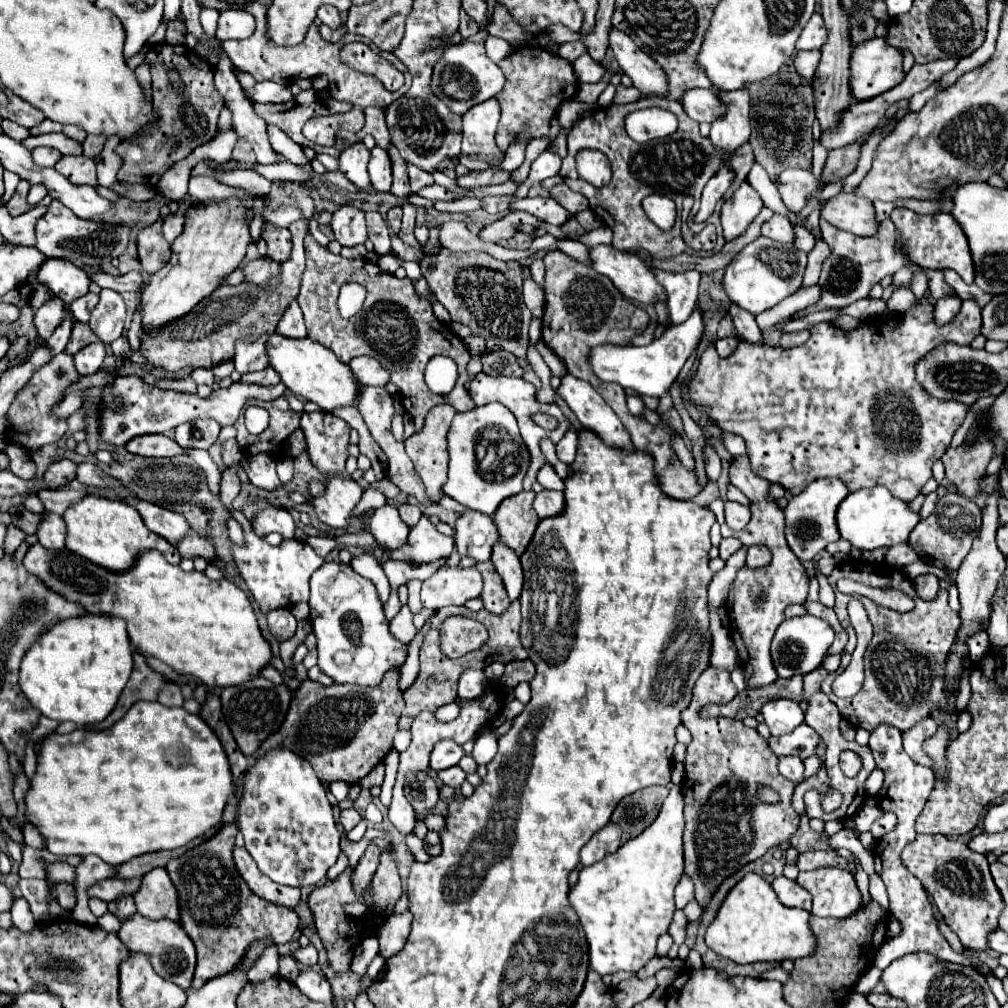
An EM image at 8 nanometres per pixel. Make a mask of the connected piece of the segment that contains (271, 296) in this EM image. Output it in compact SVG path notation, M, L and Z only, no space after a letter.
M299 219L289 226L293 236L293 252L291 258L281 264L281 290L263 292L257 286L219 286L213 294L203 298L189 314L157 328L149 330L141 336L139 352L141 356L155 368L165 372L179 372L183 368L215 368L235 354L235 344L239 338L255 338L261 334L271 334L277 328L285 306L289 306L289 298L297 298L301 288L301 274L305 270L305 252L303 238L307 234L307 222Z

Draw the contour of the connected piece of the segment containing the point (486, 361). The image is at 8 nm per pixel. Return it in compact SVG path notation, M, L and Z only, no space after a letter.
M493 350L483 356L483 372L489 376L523 376L523 368L519 366L517 358L503 350Z

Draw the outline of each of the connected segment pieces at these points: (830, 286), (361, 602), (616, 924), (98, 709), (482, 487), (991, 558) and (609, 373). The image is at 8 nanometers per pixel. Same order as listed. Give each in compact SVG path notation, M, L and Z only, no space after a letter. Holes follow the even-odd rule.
M821 220L821 232L823 232L823 240L831 248L831 254L823 262L823 268L821 268L821 278L819 278L821 298L819 298L817 304L797 312L793 318L803 318L803 316L819 312L819 310L843 308L843 306L849 306L849 304L853 304L857 300L863 300L863 298L867 298L869 290L875 284L879 284L885 276L893 276L901 268L909 268L913 274L923 272L923 268L919 264L911 262L901 250L895 248L895 244L897 244L897 230L895 230L891 220L881 222L877 226L877 234L865 236L865 238L845 230L839 230L839 228L831 226L831 224L827 224L825 220Z
M325 562L311 576L311 626L317 638L319 668L335 682L375 686L385 670L401 666L407 658L407 644L389 634L389 622L371 580L341 562Z
M671 786L671 792L663 802L657 820L645 832L641 832L637 838L627 840L617 852L609 854L607 858L581 868L579 880L569 892L569 904L583 926L589 946L589 964L601 976L619 970L637 972L655 956L657 938L669 930L675 912L673 890L683 874L681 836L683 836L683 794L679 786Z
M83 614L57 622L29 646L21 660L19 686L43 716L85 726L107 718L131 676L131 668L125 620L107 614Z
M489 402L485 406L477 406L477 408L469 410L469 412L457 412L455 418L453 418L451 430L447 434L447 442L449 442L449 478L443 484L443 492L447 496L455 498L459 504L463 504L463 506L467 506L471 510L479 510L483 514L493 516L497 506L505 498L509 498L509 496L523 490L521 480L523 480L525 470L529 466L529 454L525 450L525 444L521 442L517 420L513 418L513 412L507 410L503 404ZM493 426L505 428L507 434L513 438L513 446L507 448L505 456L501 456L497 452L497 460L491 466L483 468L483 466L479 466L479 460L475 456L475 444L477 444L481 432L485 428L493 428Z
M991 494L987 500L987 506L983 508L983 526L981 526L981 534L977 536L977 542L973 542L971 552L967 554L965 562L961 564L961 568L955 574L955 582L959 588L959 600L961 600L961 628L957 632L957 640L953 644L953 654L947 656L947 666L945 666L945 682L953 688L957 682L957 674L961 674L961 666L963 660L969 656L969 646L967 646L967 638L983 632L985 630L985 622L989 622L989 614L991 614L991 598L995 594L997 582L1005 572L1005 556L1001 554L1001 550L995 544L995 532L999 528L997 522L997 494Z
M699 308L691 312L691 316L683 324L669 326L663 336L655 338L647 346L597 346L591 350L591 366L593 372L605 382L617 382L623 388L633 388L643 396L661 398L669 392L671 384L679 376L683 364L691 354L697 352L699 342L705 334L705 318Z

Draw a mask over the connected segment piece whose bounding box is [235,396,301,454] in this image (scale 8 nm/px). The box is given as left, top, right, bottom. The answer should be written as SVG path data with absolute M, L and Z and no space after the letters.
M279 396L271 402L263 402L261 404L271 420L269 426L261 432L261 434L251 434L245 428L245 420L243 414L241 418L235 422L237 428L237 442L241 444L245 454L259 454L259 452L269 452L269 454L277 454L279 452L279 444L299 426L299 414L289 410L289 402L285 396Z

